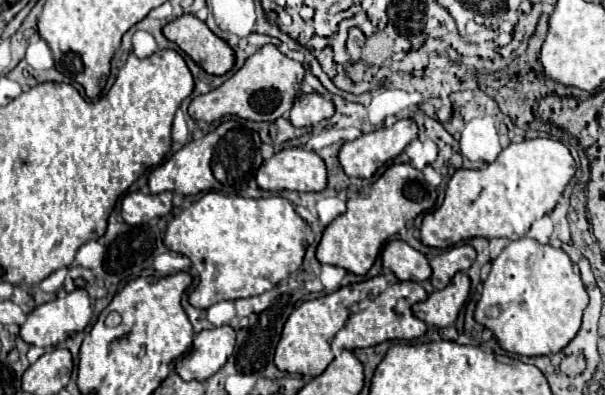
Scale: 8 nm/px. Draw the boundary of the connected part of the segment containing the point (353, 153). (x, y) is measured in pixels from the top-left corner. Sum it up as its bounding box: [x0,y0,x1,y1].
[340,118,418,178]

